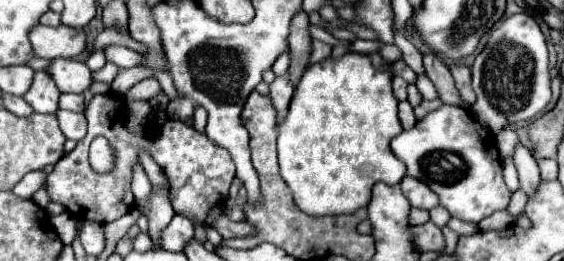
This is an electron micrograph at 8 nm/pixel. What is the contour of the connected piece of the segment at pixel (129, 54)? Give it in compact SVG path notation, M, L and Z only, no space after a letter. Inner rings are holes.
M119 45L105 47L105 55L107 55L107 61L113 61L113 63L117 63L123 69L137 67L137 65L143 63L143 55L141 53L137 53L133 49L127 49L127 47L119 47ZM135 55L137 55L137 61L135 61Z

